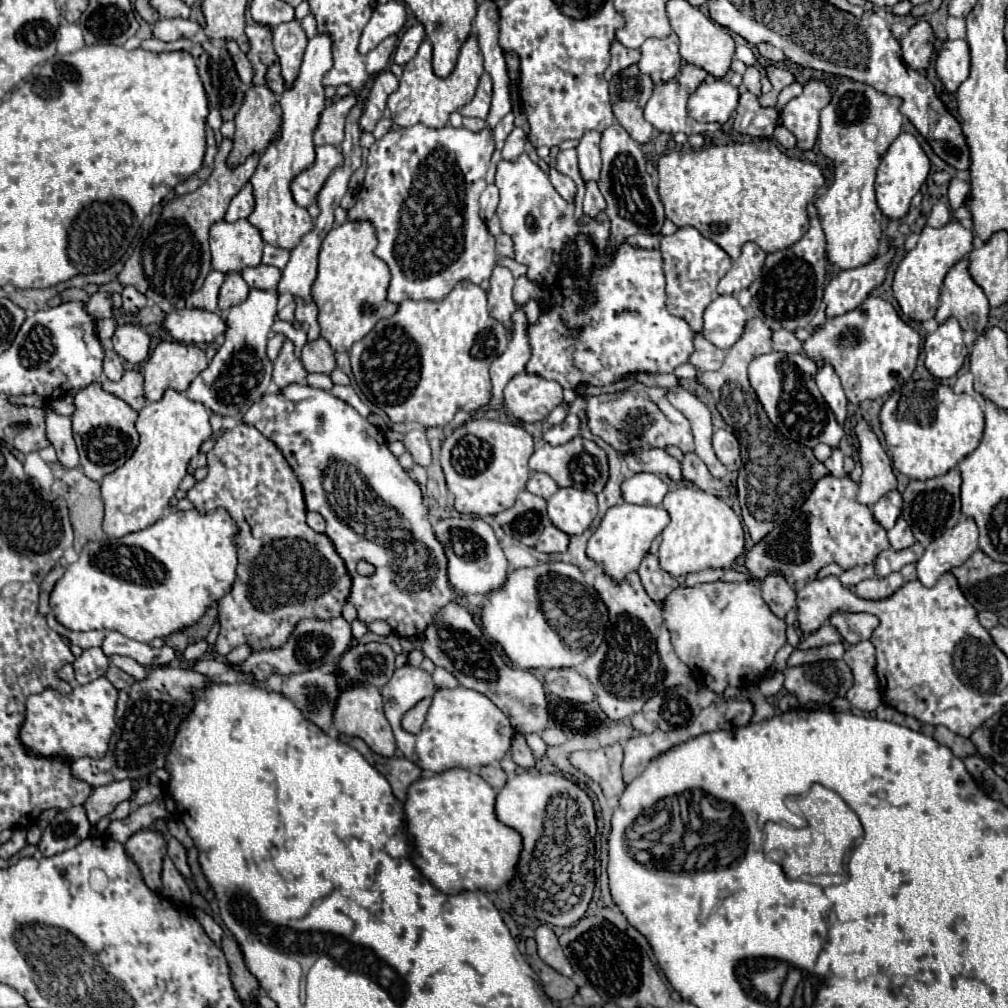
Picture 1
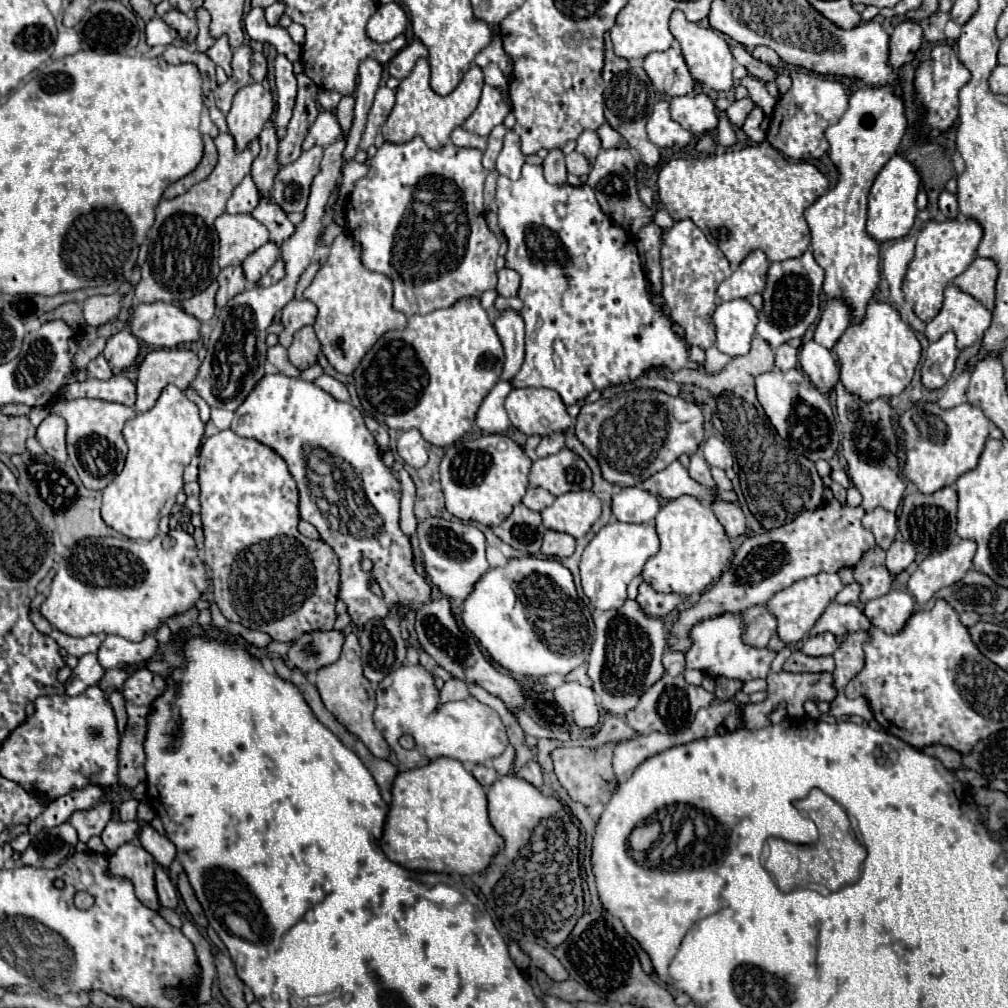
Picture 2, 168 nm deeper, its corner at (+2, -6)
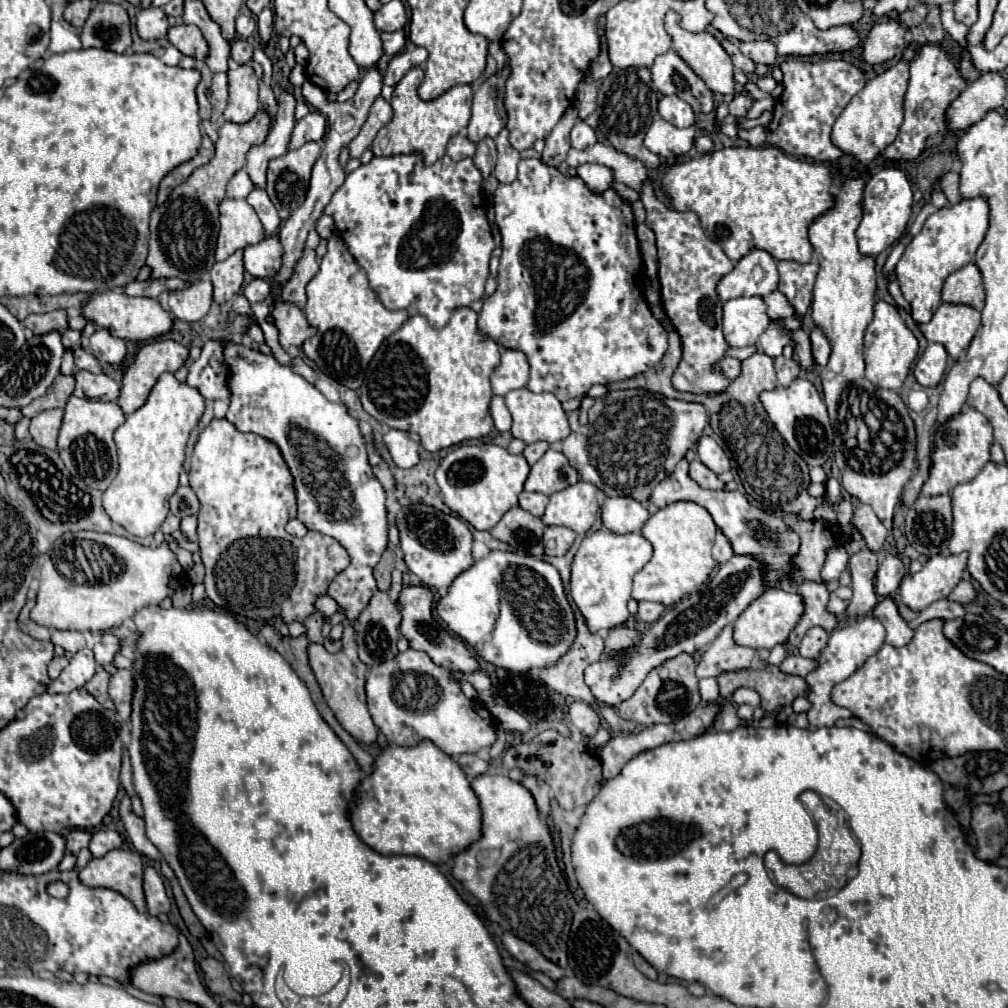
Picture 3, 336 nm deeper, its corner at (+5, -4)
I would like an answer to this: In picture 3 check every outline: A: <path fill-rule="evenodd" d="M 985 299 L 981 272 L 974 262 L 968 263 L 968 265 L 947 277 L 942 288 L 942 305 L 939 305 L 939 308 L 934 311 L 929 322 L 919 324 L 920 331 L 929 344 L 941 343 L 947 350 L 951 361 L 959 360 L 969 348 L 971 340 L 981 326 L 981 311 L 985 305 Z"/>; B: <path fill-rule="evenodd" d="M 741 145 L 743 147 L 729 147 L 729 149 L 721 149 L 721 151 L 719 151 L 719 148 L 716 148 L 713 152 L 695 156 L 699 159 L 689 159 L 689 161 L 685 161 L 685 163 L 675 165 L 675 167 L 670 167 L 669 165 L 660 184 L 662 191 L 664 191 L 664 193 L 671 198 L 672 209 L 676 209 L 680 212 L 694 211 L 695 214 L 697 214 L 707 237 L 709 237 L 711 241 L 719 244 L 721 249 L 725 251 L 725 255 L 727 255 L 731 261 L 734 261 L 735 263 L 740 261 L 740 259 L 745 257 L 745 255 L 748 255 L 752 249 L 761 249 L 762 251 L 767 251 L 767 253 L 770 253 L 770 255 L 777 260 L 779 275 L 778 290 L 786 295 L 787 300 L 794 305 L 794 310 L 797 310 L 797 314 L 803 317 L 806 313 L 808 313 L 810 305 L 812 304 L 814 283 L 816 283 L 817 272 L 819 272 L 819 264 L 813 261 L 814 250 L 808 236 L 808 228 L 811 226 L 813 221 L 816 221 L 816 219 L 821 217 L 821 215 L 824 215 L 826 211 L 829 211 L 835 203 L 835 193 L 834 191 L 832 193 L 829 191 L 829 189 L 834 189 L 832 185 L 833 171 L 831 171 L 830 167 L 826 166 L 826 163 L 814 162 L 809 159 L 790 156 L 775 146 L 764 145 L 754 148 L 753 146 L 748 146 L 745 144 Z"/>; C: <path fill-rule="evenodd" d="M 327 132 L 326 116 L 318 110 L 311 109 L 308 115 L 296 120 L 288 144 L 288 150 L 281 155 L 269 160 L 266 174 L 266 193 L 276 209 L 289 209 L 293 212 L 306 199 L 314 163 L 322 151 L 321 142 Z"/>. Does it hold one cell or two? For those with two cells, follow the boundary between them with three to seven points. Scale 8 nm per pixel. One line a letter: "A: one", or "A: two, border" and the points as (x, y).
A: two, border (942, 303), (967, 304), (980, 312)
B: two, border (777, 260), (795, 260), (801, 263), (812, 261)
C: two, border (320, 143), (308, 141), (297, 148), (288, 150)

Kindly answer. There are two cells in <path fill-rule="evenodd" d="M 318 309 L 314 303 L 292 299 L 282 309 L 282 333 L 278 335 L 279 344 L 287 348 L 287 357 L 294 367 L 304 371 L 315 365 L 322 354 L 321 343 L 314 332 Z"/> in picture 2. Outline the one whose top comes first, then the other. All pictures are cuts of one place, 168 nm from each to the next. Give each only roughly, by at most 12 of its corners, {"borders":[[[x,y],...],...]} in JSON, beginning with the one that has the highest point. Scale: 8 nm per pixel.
{"borders":[[[292,299],[280,313],[279,344],[289,348],[295,333],[313,326],[318,309]],[[313,326],[295,333],[287,357],[304,371],[322,354]]]}

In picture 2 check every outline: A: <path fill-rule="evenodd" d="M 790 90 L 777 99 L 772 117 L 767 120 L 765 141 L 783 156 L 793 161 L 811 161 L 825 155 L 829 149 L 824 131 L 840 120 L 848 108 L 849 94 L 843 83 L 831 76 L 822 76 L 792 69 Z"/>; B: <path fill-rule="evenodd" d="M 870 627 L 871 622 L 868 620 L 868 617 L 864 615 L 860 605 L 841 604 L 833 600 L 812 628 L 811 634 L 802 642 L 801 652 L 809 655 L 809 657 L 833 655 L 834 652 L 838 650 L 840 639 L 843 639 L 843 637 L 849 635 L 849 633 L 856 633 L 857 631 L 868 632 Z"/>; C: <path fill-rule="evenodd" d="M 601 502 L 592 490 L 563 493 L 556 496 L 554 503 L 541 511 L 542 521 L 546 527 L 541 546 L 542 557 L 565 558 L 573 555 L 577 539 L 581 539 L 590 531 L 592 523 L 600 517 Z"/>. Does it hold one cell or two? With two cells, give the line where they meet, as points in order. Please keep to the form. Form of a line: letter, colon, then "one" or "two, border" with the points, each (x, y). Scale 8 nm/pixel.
A: one
B: two, border (810, 635), (820, 632), (831, 632), (839, 639)
C: two, border (546, 530), (567, 532), (576, 540)

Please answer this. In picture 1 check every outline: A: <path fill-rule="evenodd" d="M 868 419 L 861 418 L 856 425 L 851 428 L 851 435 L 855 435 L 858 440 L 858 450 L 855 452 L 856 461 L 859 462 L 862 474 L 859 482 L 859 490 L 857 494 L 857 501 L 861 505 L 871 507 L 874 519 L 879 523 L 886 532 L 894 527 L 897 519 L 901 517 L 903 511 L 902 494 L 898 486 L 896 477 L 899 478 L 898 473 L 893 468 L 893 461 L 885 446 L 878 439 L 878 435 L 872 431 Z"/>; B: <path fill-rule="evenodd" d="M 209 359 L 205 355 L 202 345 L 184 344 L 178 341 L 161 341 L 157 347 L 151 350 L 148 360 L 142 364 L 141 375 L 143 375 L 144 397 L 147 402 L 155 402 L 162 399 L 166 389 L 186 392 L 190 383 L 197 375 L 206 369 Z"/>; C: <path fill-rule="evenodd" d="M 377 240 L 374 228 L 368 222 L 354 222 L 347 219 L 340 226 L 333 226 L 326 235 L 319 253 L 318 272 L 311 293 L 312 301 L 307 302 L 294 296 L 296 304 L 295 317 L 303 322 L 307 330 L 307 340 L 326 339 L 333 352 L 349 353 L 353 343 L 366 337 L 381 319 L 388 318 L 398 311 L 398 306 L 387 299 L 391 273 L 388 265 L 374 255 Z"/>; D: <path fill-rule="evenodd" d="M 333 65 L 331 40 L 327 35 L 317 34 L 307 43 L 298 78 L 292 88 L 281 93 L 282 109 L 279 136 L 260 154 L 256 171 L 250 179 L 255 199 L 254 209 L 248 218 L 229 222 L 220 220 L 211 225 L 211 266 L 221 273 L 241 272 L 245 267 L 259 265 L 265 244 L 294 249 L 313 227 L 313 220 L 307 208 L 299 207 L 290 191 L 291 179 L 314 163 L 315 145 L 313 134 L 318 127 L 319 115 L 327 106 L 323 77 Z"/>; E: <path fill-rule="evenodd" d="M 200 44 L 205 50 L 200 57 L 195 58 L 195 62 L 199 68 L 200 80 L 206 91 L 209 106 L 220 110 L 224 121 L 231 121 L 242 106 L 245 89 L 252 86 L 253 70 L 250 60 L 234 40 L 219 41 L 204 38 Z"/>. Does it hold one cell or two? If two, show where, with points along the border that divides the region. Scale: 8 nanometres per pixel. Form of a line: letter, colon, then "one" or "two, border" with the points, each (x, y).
A: two, border (898, 489), (884, 494), (871, 508)
B: one
C: two, border (313, 299), (318, 309), (316, 322), (321, 336)
D: two, border (246, 218), (259, 230), (265, 243)
E: two, border (224, 41), (224, 46), (233, 62), (233, 69), (244, 89)

